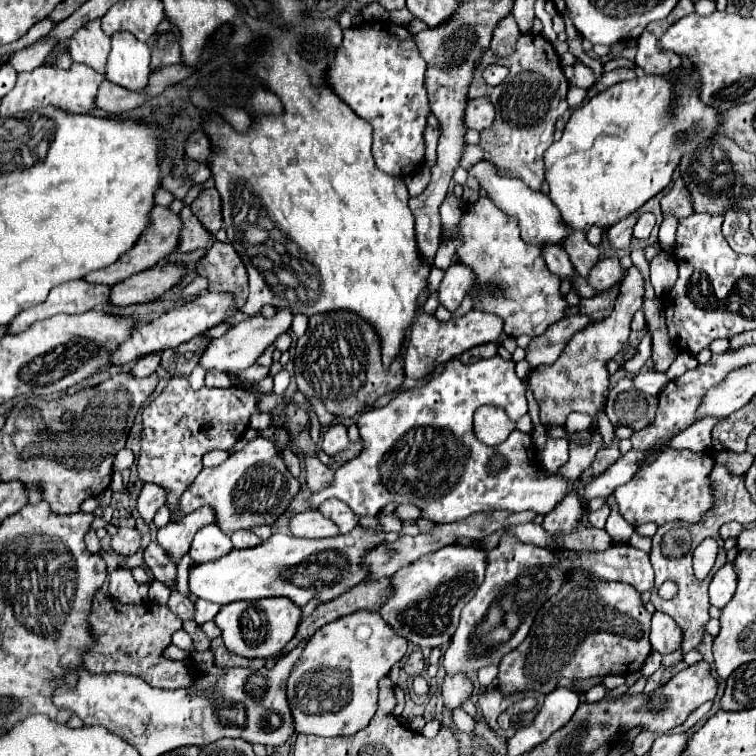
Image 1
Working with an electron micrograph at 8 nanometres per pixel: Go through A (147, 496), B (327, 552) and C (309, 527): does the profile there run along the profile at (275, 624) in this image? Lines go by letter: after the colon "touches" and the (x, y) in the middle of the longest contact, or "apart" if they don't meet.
A: apart
B: touches (263, 598)
C: apart

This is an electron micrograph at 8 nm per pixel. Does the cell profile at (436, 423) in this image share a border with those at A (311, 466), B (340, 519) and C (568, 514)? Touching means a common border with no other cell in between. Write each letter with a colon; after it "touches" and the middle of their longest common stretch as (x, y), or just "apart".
A: touches (326, 485)
B: touches (343, 501)
C: touches (558, 502)

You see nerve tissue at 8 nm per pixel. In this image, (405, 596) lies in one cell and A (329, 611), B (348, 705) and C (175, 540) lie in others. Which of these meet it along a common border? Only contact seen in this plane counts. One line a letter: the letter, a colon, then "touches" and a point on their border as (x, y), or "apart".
A: touches (388, 597)
B: touches (392, 627)
C: apart

